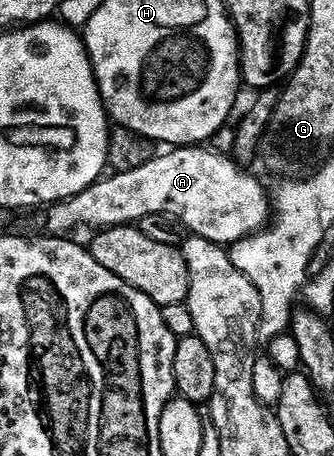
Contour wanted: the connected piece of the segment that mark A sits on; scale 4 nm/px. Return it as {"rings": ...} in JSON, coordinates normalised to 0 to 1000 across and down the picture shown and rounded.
{"rings":[[[521,322],[485,333],[497,336],[452,342],[443,357],[395,366],[395,375],[332,377],[228,430],[135,452],[117,465],[117,504],[156,520],[198,520],[231,493],[290,507],[488,467],[536,485],[578,518],[677,542],[799,491],[814,467],[802,423],[796,432],[781,401],[746,388],[698,342],[638,336],[623,322]]]}

